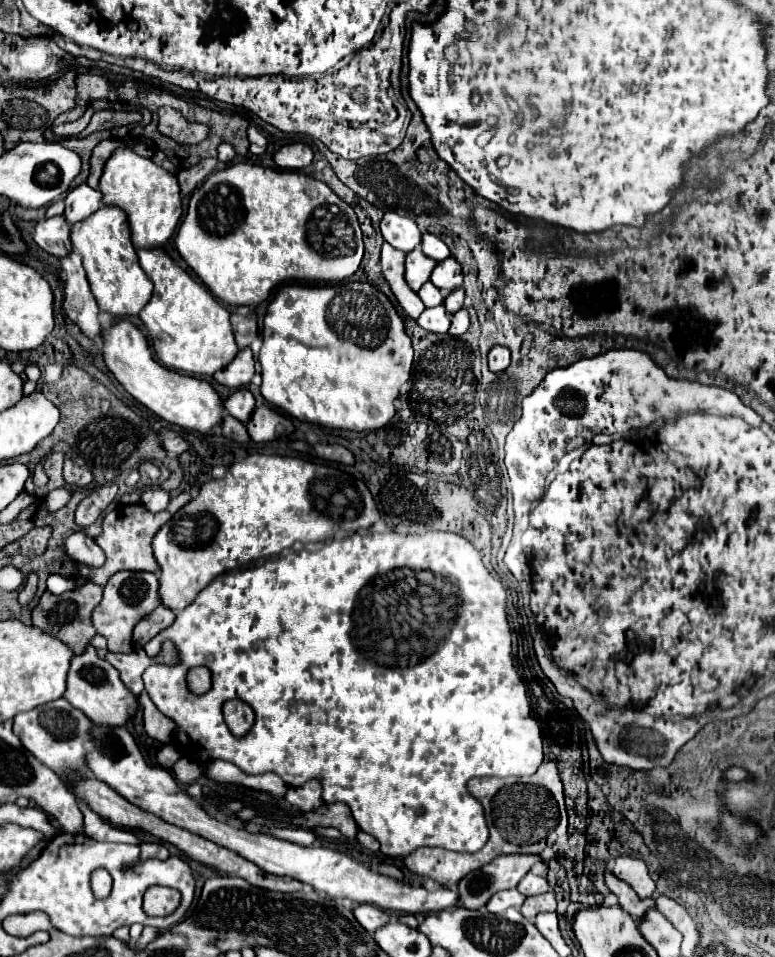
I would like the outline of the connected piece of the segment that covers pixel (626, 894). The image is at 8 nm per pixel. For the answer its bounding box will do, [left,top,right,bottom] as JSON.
[604,869,656,923]

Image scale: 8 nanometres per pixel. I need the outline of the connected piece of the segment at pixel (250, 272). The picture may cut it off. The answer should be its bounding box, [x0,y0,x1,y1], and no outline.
[176,163,364,305]

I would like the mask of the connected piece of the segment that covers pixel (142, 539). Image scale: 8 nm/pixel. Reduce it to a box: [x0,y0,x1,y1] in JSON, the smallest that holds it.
[78,493,190,587]

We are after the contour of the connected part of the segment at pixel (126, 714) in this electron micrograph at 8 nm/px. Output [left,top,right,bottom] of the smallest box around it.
[64,645,138,727]

